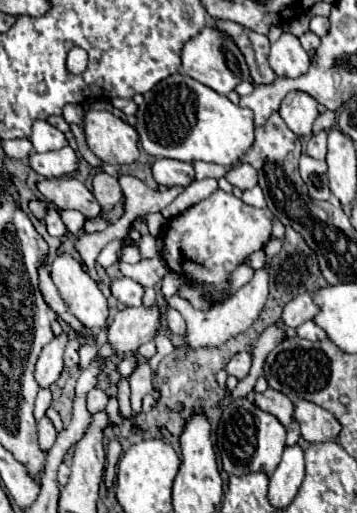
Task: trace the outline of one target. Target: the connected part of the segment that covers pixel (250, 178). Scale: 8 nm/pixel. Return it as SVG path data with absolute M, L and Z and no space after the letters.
M237 164L233 168L227 170L225 174L225 180L239 188L239 190L249 190L253 186L257 186L257 174L255 174L255 168L249 166L249 164Z

